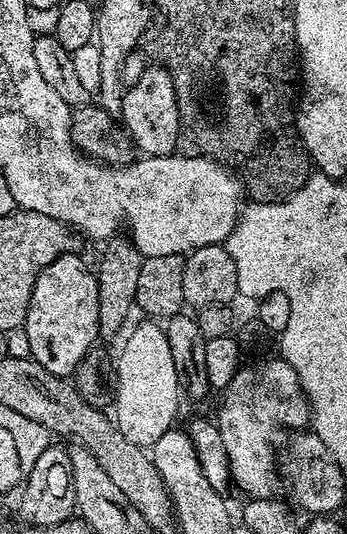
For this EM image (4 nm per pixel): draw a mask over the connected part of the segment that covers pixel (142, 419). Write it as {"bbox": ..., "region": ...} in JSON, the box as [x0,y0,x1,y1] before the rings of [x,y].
{"bbox":[114,319,180,449],"region":[[[144,319],[125,341],[114,367],[114,423],[118,430],[143,449],[150,449],[175,424],[180,396],[177,369],[163,326]]]}

